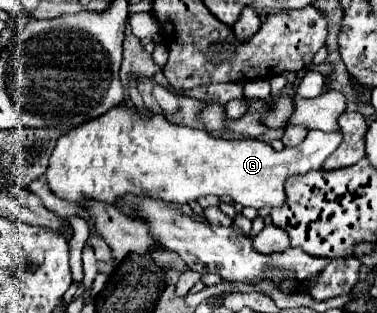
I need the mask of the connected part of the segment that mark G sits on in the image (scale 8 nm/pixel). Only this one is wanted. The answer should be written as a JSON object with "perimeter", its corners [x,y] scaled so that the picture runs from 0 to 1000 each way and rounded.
{"perimeter":[[[308,339],[286,351],[276,371],[233,383],[196,415],[164,428],[154,460],[133,498],[127,543],[117,575],[138,620],[180,645],[281,645],[313,658],[308,639],[350,620],[387,626],[435,645],[493,652],[499,639],[520,639],[552,620],[610,626],[621,645],[642,658],[748,658],[753,652],[753,581],[780,556],[812,556],[822,543],[844,543],[854,518],[897,473],[907,454],[907,422],[854,422],[822,415],[812,447],[790,466],[753,473],[753,486],[732,486],[716,460],[695,447],[584,447],[562,441],[546,415],[493,409],[446,390],[430,364],[387,377],[371,351],[340,339]]]}

